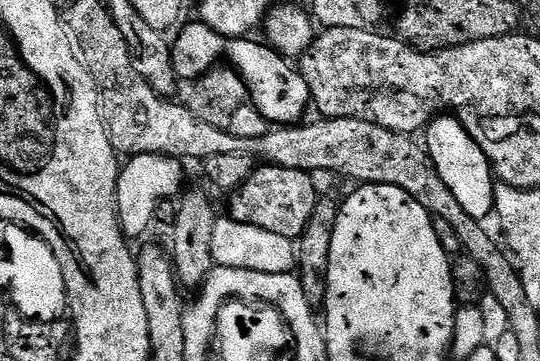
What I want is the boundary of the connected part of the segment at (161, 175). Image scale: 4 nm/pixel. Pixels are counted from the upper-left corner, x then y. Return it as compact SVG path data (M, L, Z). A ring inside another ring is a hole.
M134 154L121 165L116 189L116 207L125 238L135 240L142 237L148 229L153 228L155 212L161 199L179 195L185 189L184 166L181 159L163 154Z

